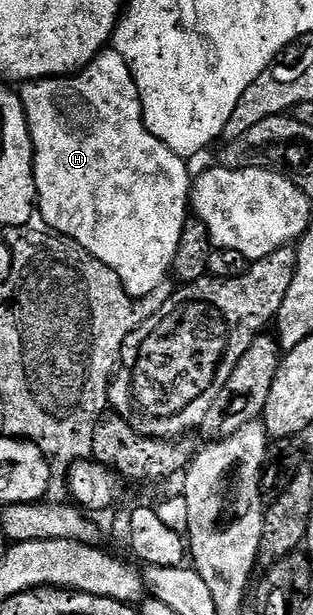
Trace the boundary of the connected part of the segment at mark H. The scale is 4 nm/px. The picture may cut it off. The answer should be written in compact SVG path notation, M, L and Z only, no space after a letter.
M106 49L96 55L82 71L55 79L35 79L20 84L19 98L21 107L25 110L24 122L27 124L29 140L33 142L33 189L39 215L45 218L44 226L64 238L74 239L87 254L103 261L103 265L107 265L107 269L111 269L119 277L130 299L152 296L152 291L164 281L165 275L167 279L170 274L175 249L179 247L179 237L185 232L187 216L191 211L191 174L185 168L186 160L182 156L167 149L167 145L160 143L145 129L145 123L141 120L141 103L137 100L137 87L133 84L129 66L123 61L123 57L119 57L117 51Z

